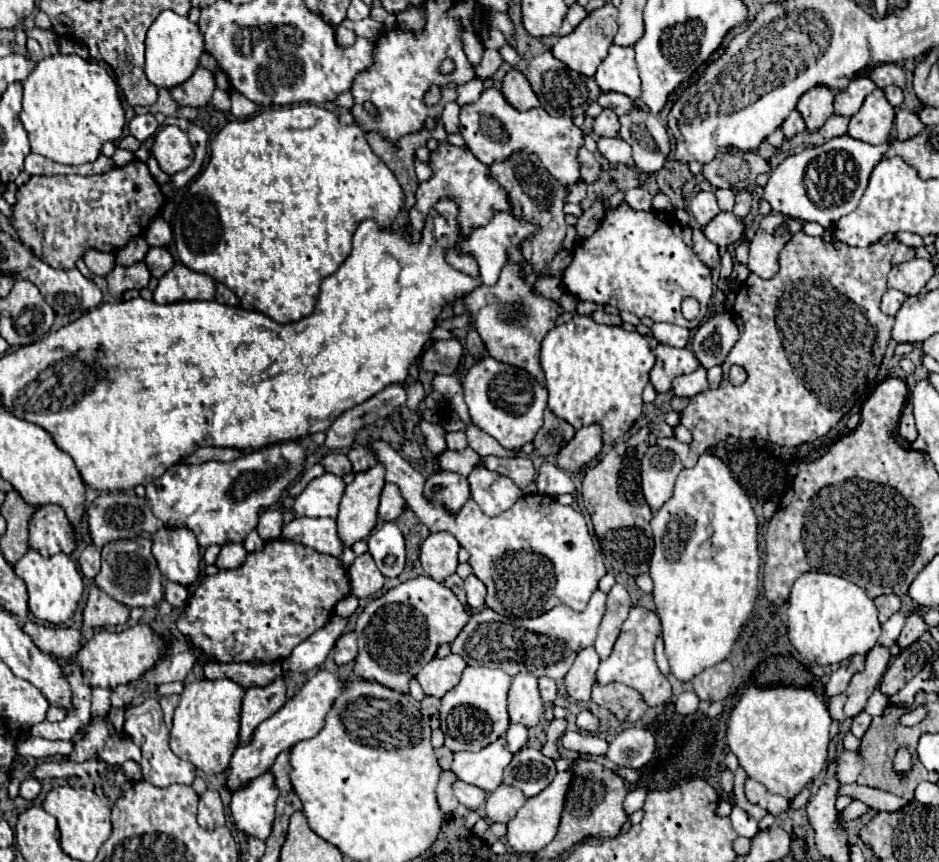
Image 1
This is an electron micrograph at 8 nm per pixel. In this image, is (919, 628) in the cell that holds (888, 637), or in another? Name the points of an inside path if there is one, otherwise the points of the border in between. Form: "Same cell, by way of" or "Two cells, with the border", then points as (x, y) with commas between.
Two cells, with the border (897, 643), (897, 639), (900, 637), (902, 628), (904, 628), (908, 616), (916, 613)

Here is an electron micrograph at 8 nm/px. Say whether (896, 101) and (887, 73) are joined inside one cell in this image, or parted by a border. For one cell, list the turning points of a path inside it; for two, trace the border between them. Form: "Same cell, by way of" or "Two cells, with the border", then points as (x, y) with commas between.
Two cells, with the border (883, 89), (886, 88), (886, 86), (891, 85), (899, 86), (901, 89), (903, 89)

